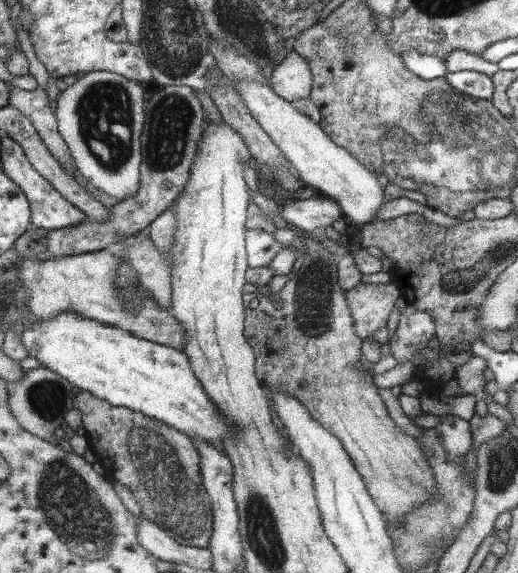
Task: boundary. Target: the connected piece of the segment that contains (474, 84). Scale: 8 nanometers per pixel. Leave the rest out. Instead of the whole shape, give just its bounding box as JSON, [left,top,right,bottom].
[443,70,493,100]

